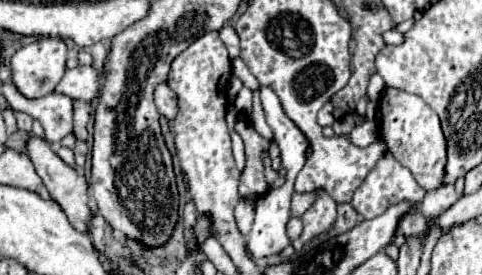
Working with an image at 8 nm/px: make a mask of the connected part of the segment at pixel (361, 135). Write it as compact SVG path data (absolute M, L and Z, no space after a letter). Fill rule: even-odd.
M365 121L363 125L357 125L351 133L351 143L355 143L357 147L367 147L377 139L377 125L373 125L373 121Z

